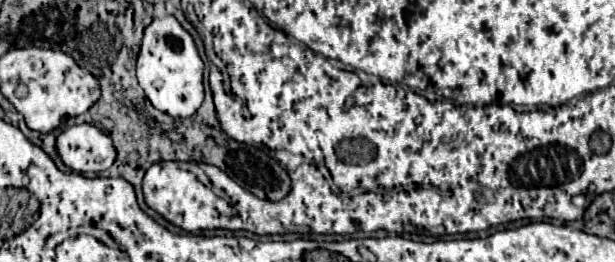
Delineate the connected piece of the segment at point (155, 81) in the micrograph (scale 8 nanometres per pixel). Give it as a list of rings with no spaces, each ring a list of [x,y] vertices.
[[[174,16],[154,18],[144,30],[136,62],[138,82],[144,88],[146,98],[152,102],[152,106],[174,118],[192,116],[204,100],[202,74],[204,62],[198,56],[192,36],[180,26],[180,22]]]

